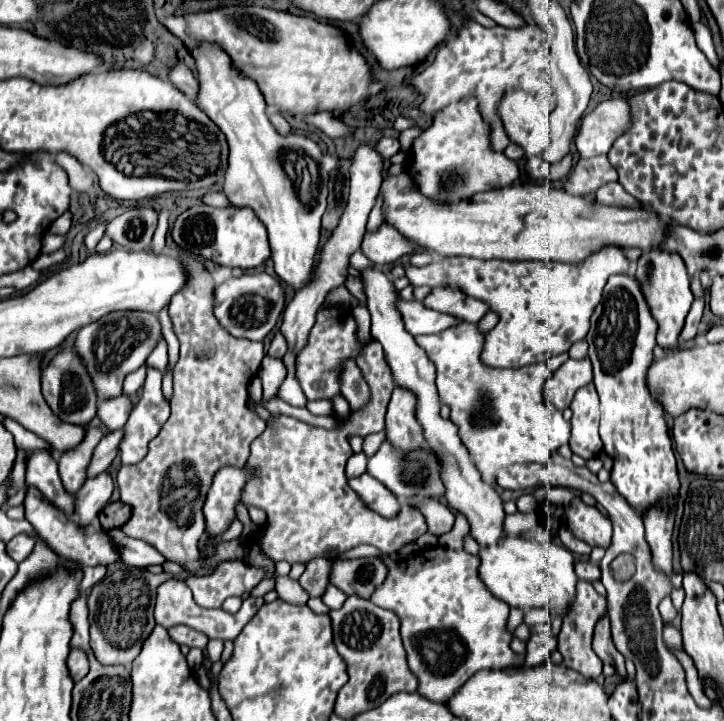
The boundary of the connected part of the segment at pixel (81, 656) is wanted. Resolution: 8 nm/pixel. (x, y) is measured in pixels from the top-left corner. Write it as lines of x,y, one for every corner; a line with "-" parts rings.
72,648
70,656
68,656
68,670
70,670
70,676
78,682
84,674
88,674
88,658
86,658
86,652
80,650
80,648

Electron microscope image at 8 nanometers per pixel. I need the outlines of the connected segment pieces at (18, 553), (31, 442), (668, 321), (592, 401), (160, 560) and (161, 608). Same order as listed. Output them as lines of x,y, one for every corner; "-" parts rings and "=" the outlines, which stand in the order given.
18,534
10,542
6,542
6,552
14,562
22,562
32,552
32,544
36,544
36,540
32,540
32,536
=
4,418
2,424
12,432
14,440
16,440
17,451
21,449
47,449
52,451
51,446
41,439
40,436
28,432
26,428
20,428
20,424
16,424
16,420
12,420
12,418
=
664,250
644,252
638,260
636,280
640,282
642,292
646,296
646,302
650,306
650,312
658,322
658,338
656,338
658,346
662,346
664,350
676,348
680,342
678,338
680,338
680,332
684,328
686,314
688,314
690,304
694,300
684,260
676,252
664,252
=
594,384
582,386
570,404
572,408
572,436
570,448
574,454
584,460
596,458
602,452
602,440
598,436
598,420
600,420
600,404
=
120,528
106,530
106,534
116,544
122,564
140,566
140,568
146,568
150,564
164,564
164,556
160,556
160,552
156,552
156,548
152,548
150,544
146,544
142,540
124,536
124,532
120,532
=
170,578
168,582
164,582
164,584
158,586
154,620
156,620
156,624
160,624
164,628
172,628
172,626
182,624
182,626
188,626
188,628
194,628
194,630
202,632
202,634
208,636
208,639
234,640
240,634
240,630
244,628
244,624
248,624
248,620
262,608
262,604
264,604
264,598
252,598
252,596
248,596
244,600
242,608
238,610
238,616
234,616
230,612
224,612
224,610
206,610
206,608
200,608
192,600
192,592
190,592
190,588
186,586
184,580

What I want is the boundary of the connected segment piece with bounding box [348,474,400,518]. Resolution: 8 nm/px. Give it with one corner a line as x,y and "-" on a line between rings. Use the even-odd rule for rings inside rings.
362,474
358,478
350,478
348,484
352,486
352,490
358,492
358,496
366,502
366,506
372,508
374,512
388,518
398,514
400,510
398,498
392,496
392,492
388,492
388,488
384,488
384,484
380,484
376,478

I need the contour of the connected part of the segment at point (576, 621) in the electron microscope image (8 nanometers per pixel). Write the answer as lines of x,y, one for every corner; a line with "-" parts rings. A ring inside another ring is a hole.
580,580
576,600
574,600
568,616
564,616
562,630
558,634
558,650
564,656
564,664
568,668
584,674
586,678
592,678
592,680
596,680
602,674
602,660
598,656
592,656
592,630
596,626
596,620
604,614
606,614
606,598
600,596
592,588
590,582

